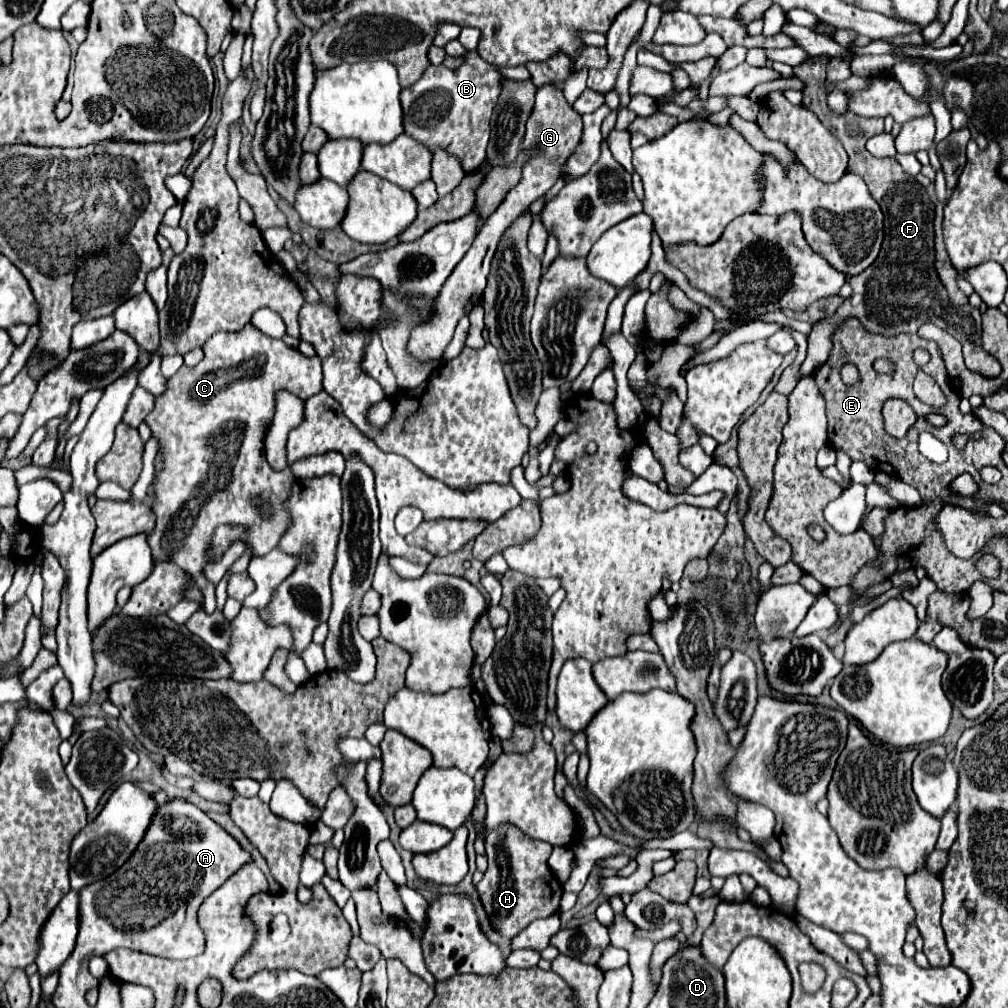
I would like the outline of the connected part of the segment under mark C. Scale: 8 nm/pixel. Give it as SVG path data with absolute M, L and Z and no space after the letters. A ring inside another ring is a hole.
M251 323L237 333L213 335L203 345L203 353L205 357L199 365L183 365L167 379L167 389L155 397L155 407L145 417L151 435L159 443L159 455L163 457L163 469L155 473L153 481L155 493L147 499L147 505L155 513L155 529L147 533L147 541L155 561L171 561L195 577L195 583L203 593L203 609L205 613L213 613L215 587L201 573L207 563L203 551L209 547L213 529L221 523L243 525L247 529L243 539L253 547L253 555L265 555L277 545L281 531L285 531L285 523L289 523L289 515L281 511L281 499L289 495L295 477L289 467L273 471L261 453L261 435L265 435L265 427L273 421L275 413L275 391L287 389L293 395L307 399L323 391L323 373L317 357L305 357L301 351L287 347L281 339L257 331ZM263 509L271 509L271 515L261 519Z

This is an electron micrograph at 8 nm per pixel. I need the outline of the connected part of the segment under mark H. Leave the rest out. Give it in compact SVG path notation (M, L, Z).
M497 827L497 831L487 833L485 849L489 867L477 885L477 893L493 929L501 937L513 937L533 919L545 919L559 909L563 885L557 877L553 877L547 865L553 851L549 843L529 839L523 831L517 831L517 827Z

